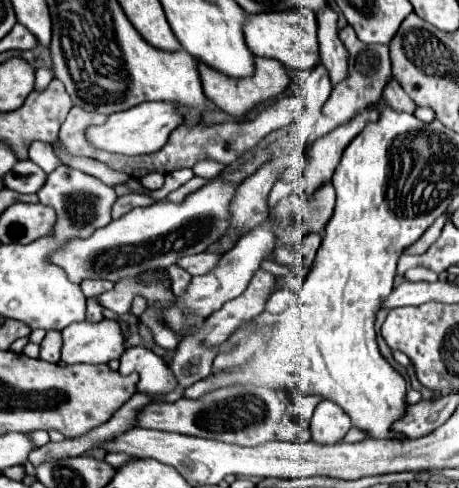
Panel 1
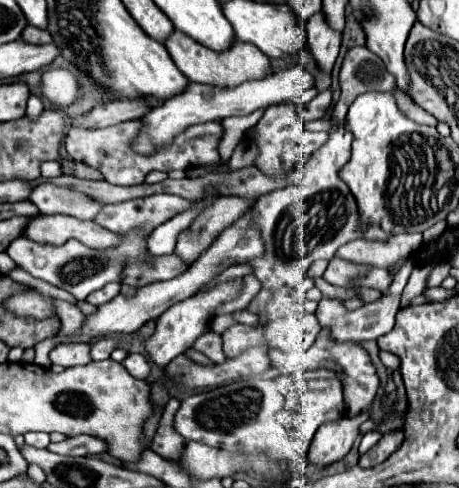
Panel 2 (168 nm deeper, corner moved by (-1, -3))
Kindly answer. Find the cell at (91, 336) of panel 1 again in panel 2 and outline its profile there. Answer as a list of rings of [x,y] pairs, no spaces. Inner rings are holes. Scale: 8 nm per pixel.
[[[98,339],[98,341],[94,341],[94,345],[92,345],[92,359],[94,361],[104,361],[104,359],[108,359],[110,357],[110,353],[116,349],[116,339]]]

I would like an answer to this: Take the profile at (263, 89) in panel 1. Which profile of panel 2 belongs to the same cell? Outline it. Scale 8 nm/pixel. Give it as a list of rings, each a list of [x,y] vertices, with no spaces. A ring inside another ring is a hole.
[[[174,29],[166,41],[164,41],[166,51],[170,53],[172,61],[178,65],[178,69],[196,83],[208,83],[208,85],[224,85],[224,87],[234,87],[236,83],[250,81],[250,79],[262,79],[270,75],[270,59],[258,51],[252,43],[242,43],[238,39],[232,41],[232,45],[226,51],[212,51],[204,47],[202,43],[194,41],[192,37],[186,37],[182,31]]]

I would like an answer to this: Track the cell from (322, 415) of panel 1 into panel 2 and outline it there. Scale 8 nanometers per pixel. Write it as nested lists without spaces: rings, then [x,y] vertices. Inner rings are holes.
[[[356,415],[356,417],[346,417],[342,421],[322,425],[314,435],[310,447],[310,457],[308,457],[310,465],[328,467],[332,463],[342,461],[352,449],[354,439],[358,437],[358,425],[366,419],[368,415]]]

